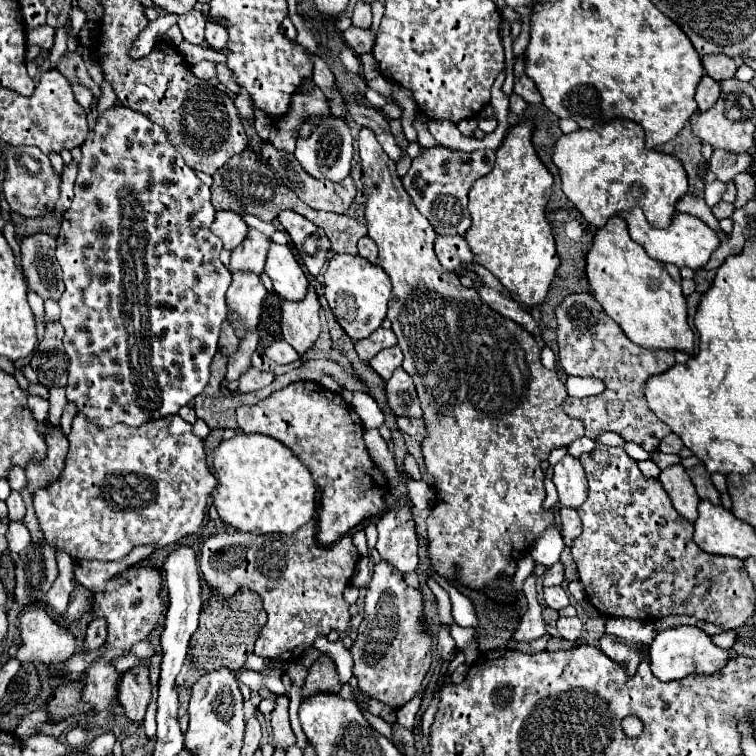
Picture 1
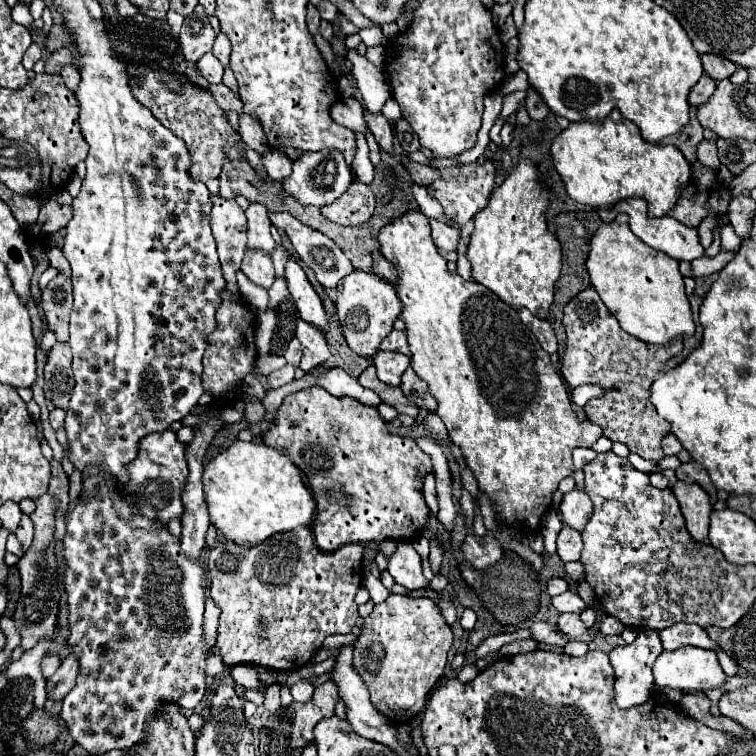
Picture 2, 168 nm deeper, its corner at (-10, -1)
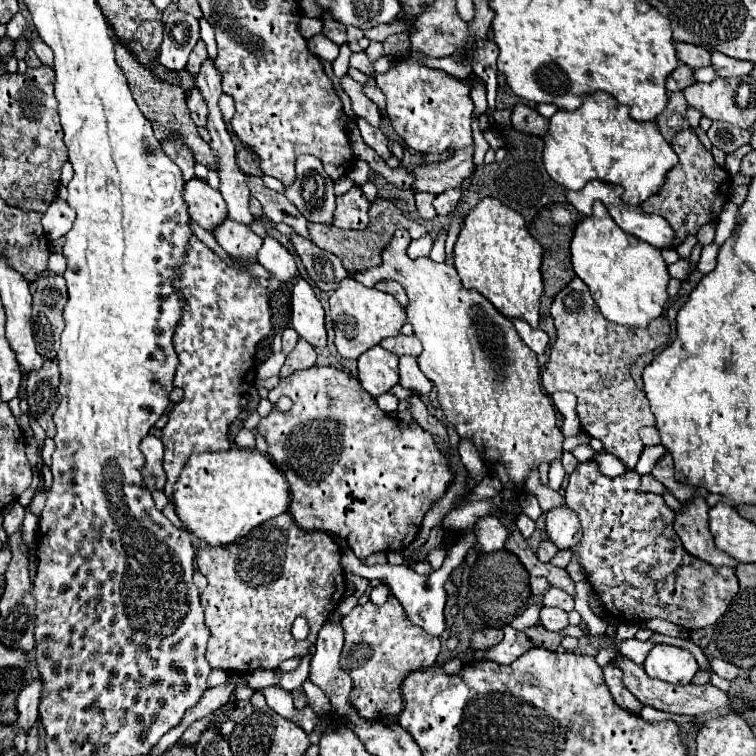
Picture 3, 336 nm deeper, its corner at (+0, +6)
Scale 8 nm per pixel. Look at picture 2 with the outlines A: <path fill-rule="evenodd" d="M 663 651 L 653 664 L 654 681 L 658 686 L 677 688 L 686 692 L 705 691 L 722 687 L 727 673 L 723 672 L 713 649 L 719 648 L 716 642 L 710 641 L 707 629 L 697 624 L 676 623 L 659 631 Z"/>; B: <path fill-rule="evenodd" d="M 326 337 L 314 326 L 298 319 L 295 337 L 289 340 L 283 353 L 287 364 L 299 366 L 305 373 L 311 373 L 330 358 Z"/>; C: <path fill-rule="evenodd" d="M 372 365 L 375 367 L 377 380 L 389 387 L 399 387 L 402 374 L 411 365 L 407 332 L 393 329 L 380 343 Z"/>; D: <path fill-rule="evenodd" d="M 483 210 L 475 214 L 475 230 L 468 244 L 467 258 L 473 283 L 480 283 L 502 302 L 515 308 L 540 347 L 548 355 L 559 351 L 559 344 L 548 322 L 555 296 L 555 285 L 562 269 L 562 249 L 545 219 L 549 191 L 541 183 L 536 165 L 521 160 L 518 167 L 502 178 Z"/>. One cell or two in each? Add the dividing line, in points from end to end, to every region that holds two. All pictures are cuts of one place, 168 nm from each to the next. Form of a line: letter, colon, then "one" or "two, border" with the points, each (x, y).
A: two, border (712, 649), (696, 645), (683, 645), (676, 649), (663, 650)
B: two, border (295, 336), (301, 346), (299, 365)
C: two, border (379, 350), (393, 350), (410, 357)
D: two, border (517, 310), (525, 307), (538, 317), (547, 319)

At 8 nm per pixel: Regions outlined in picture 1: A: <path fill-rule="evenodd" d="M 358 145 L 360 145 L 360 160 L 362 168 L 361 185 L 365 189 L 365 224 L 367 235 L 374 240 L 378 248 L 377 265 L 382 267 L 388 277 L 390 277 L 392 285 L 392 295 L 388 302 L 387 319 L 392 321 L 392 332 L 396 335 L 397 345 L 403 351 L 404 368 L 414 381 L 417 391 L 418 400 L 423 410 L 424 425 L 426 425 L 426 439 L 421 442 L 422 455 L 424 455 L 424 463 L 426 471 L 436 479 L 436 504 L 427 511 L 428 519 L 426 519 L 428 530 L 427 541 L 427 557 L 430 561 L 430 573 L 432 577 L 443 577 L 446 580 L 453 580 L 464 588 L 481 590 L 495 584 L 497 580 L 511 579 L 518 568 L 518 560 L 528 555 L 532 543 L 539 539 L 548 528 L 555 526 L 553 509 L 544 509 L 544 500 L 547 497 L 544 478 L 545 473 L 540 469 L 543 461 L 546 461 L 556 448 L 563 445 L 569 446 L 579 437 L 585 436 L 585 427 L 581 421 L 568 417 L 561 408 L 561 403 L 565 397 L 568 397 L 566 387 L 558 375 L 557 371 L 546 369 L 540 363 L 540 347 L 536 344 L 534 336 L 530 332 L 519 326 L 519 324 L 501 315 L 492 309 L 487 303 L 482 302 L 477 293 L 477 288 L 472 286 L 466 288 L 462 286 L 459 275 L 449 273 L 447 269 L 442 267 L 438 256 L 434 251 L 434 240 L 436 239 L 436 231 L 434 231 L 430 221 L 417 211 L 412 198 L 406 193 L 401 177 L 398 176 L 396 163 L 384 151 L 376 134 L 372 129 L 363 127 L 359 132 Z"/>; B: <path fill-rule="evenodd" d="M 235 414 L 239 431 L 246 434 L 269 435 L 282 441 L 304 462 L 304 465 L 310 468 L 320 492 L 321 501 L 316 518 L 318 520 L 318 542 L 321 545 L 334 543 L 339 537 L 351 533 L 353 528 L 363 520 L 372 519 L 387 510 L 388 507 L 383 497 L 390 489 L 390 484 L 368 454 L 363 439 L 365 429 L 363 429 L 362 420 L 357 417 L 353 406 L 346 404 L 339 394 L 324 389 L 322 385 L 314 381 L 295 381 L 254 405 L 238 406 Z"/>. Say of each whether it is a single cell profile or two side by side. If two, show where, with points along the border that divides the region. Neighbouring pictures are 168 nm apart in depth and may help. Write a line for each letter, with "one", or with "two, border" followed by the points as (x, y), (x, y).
A: one
B: one

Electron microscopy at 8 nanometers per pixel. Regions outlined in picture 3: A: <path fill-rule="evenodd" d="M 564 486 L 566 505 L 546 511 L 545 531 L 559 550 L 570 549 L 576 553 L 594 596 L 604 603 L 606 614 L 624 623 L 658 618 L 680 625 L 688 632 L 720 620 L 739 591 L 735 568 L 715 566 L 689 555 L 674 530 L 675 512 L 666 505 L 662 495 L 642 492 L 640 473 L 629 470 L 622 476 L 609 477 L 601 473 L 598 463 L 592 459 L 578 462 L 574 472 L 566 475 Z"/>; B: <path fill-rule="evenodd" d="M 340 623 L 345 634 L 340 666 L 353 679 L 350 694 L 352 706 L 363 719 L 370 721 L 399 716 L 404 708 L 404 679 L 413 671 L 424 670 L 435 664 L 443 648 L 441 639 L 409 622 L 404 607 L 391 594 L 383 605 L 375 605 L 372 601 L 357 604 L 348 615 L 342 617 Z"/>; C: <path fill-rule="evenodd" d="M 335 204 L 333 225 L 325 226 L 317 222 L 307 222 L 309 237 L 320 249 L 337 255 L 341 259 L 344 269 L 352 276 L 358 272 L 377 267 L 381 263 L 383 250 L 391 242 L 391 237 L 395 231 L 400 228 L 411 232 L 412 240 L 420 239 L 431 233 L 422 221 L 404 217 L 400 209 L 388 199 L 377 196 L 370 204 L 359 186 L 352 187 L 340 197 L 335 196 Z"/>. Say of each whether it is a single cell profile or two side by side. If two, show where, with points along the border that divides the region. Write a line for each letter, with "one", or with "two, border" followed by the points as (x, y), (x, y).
A: two, border (566, 504), (576, 513), (582, 532), (581, 539), (570, 549)
B: one
C: two, border (371, 204), (368, 207), (368, 222), (363, 229), (341, 228), (333, 224)

